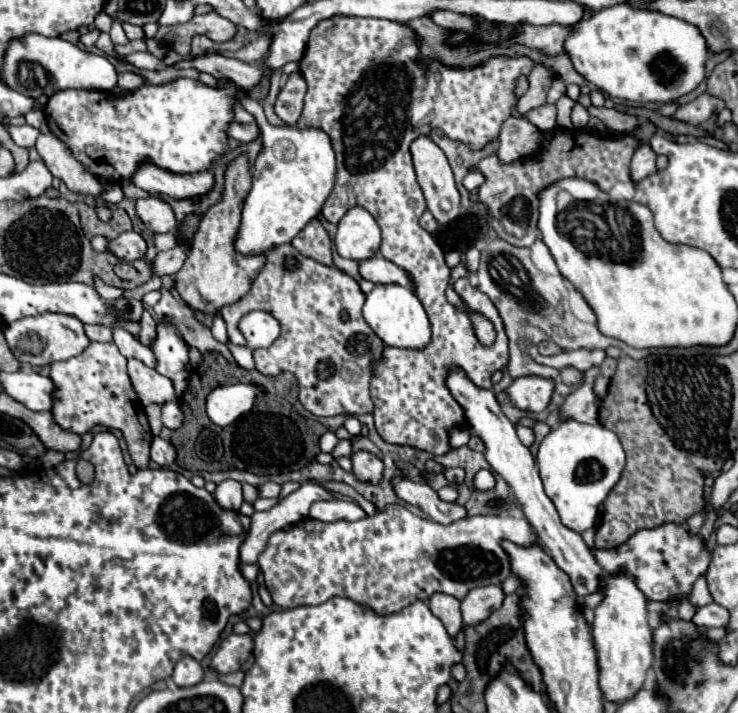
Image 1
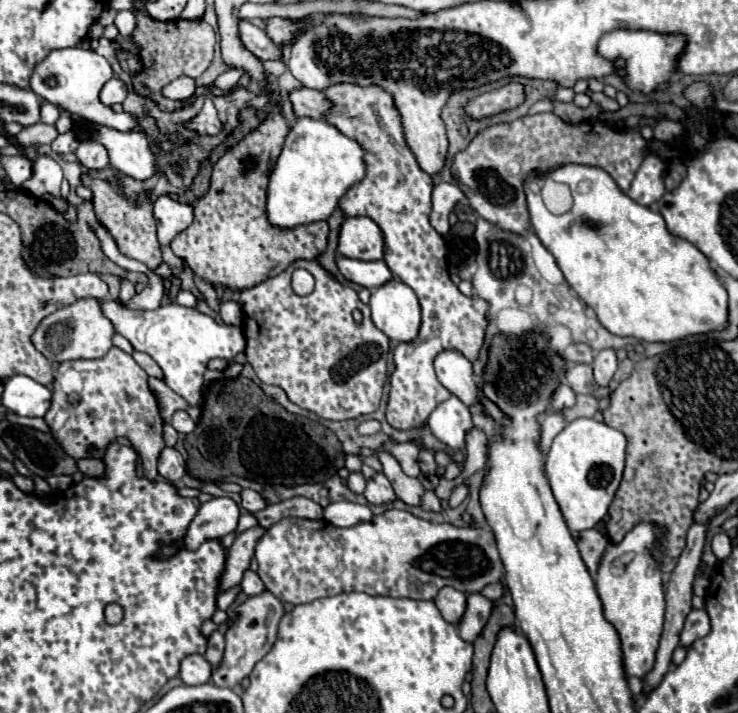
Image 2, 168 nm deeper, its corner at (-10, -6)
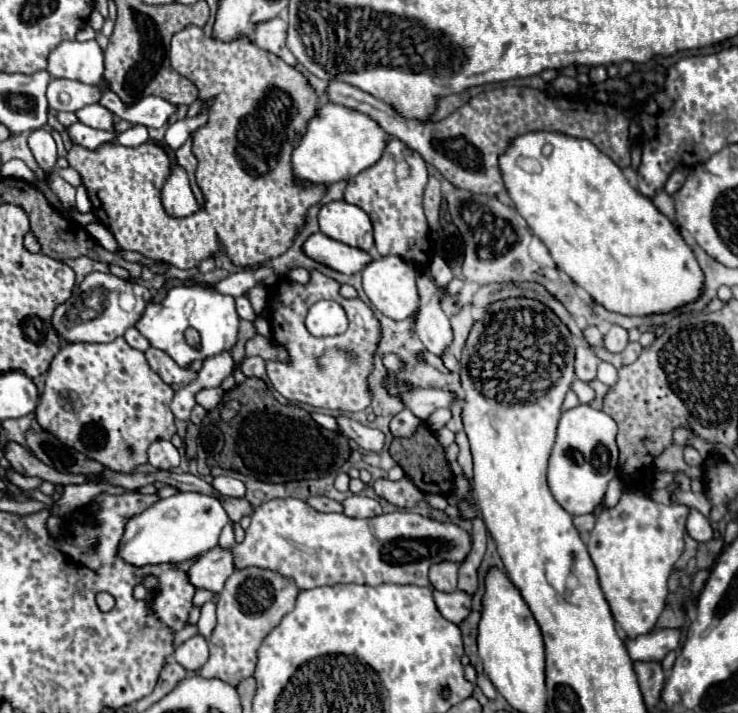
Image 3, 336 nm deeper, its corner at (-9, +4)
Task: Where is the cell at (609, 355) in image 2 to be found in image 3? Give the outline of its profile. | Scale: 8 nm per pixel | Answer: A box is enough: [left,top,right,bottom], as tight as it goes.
[603,326,627,350]

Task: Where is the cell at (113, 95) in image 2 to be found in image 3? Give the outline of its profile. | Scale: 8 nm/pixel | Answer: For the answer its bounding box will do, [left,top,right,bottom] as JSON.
[47,78,109,110]

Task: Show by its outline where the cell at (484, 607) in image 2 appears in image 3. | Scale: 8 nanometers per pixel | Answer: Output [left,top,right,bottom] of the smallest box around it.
[435,590,473,624]

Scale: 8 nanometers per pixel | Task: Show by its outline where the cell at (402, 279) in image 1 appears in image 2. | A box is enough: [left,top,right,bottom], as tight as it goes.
[336,254,392,290]

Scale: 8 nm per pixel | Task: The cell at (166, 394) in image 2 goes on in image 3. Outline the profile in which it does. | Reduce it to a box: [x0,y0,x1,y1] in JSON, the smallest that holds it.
[195,388,225,410]

